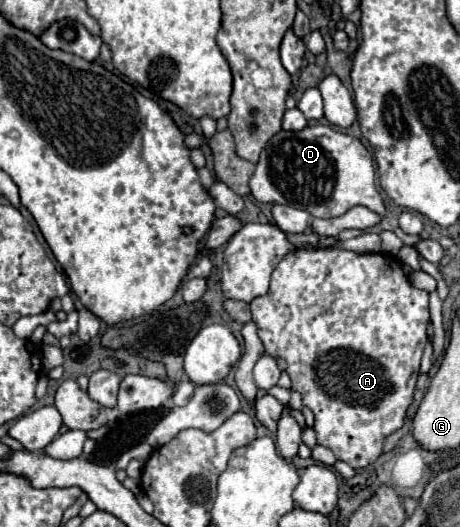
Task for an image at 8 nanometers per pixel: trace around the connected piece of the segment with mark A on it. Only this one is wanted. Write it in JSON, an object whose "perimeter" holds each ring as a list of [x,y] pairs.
{"perimeter":[[[297,249],[295,253],[287,255],[273,271],[269,293],[251,301],[251,315],[253,315],[253,321],[257,323],[257,333],[265,345],[265,353],[287,361],[287,373],[293,381],[293,389],[301,393],[303,405],[307,405],[315,413],[313,429],[317,433],[317,443],[323,447],[329,447],[339,461],[349,463],[353,469],[367,467],[369,463],[377,461],[377,457],[383,453],[383,439],[403,427],[407,409],[413,401],[413,391],[415,391],[415,383],[419,377],[419,365],[421,365],[421,357],[423,357],[423,347],[427,343],[429,293],[413,287],[401,269],[401,263],[391,255],[355,253],[355,251],[345,251],[345,249],[317,249],[317,251]]]}

